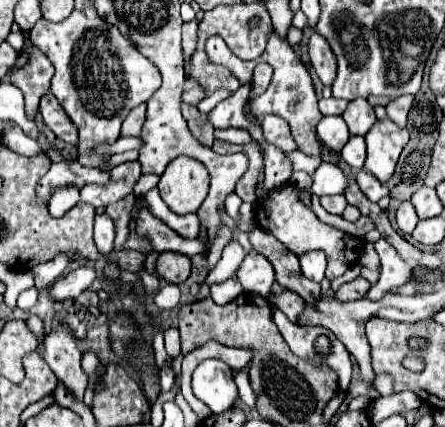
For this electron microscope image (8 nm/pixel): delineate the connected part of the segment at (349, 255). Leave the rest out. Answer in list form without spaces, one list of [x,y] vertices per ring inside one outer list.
[[[215,140],[213,142],[213,150],[217,154],[235,154],[235,152],[245,152],[247,158],[249,158],[249,170],[239,178],[239,182],[235,184],[235,194],[245,202],[251,202],[255,206],[255,214],[257,214],[257,224],[265,230],[269,230],[279,242],[283,242],[291,252],[295,252],[297,256],[301,256],[303,252],[311,250],[311,248],[317,248],[317,250],[323,250],[327,254],[327,278],[333,280],[337,276],[341,276],[351,264],[357,262],[359,254],[357,250],[353,248],[347,248],[347,240],[349,240],[349,234],[343,232],[343,230],[337,230],[337,228],[323,224],[321,220],[315,218],[313,212],[307,212],[307,206],[299,200],[299,188],[285,182],[277,188],[271,188],[271,190],[265,190],[263,186],[264,181],[264,168],[263,158],[261,158],[261,150],[255,142],[249,142],[249,144],[243,144],[243,146],[237,146],[237,144],[229,144],[225,140]]]

